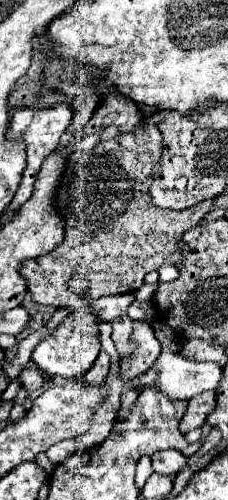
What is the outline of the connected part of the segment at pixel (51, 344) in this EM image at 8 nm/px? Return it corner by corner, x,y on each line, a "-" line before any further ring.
90,308
88,310
74,310
70,312
60,324
58,328
54,328
54,332
50,336
46,336
44,340
40,340
32,352
32,362
46,372
48,376
62,376
62,378
80,378
82,374
86,374
94,360
98,358
100,352
100,336
98,336
98,324
102,320
98,318
98,314
94,314

